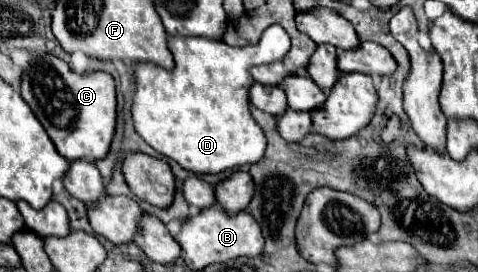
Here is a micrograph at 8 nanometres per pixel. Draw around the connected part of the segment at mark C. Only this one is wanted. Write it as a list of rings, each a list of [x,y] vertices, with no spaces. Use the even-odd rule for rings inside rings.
[[[53,54],[31,56],[29,68],[21,74],[21,96],[43,124],[57,152],[73,162],[87,158],[91,162],[103,158],[115,132],[115,82],[107,72],[73,72],[61,58]]]

